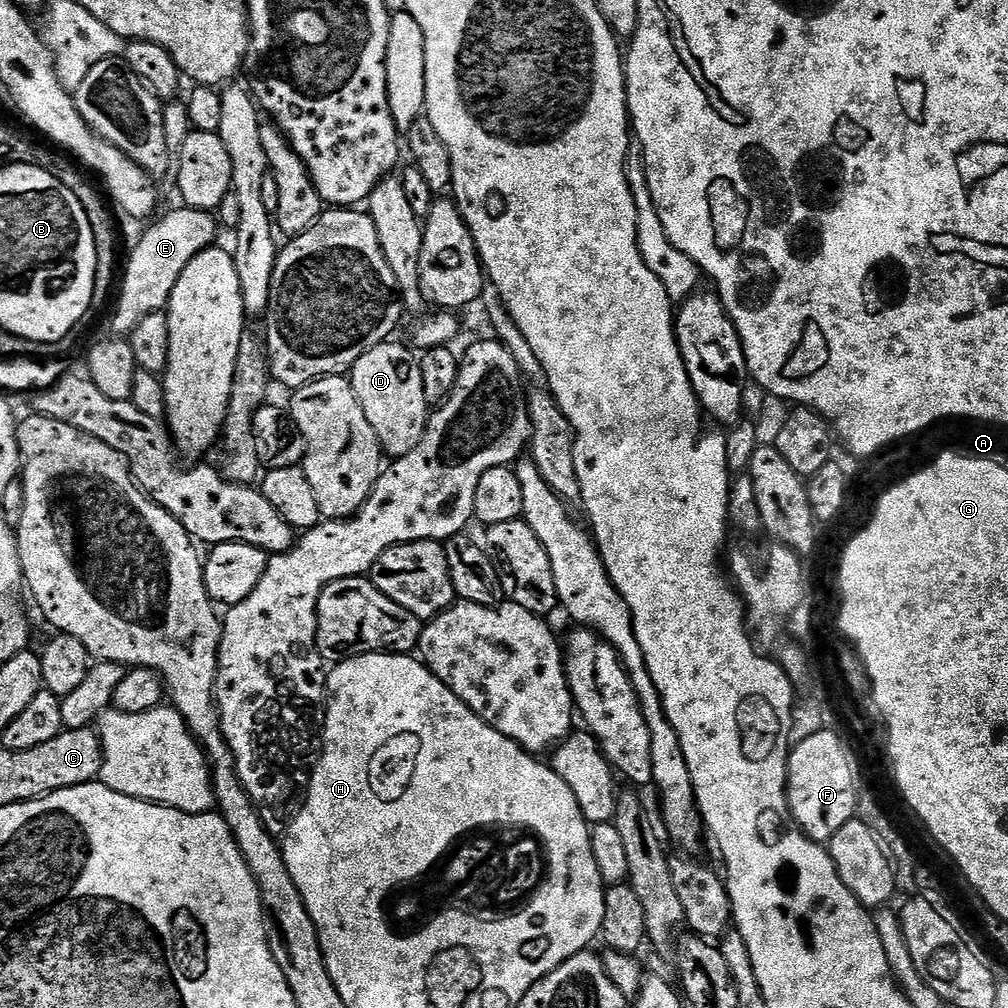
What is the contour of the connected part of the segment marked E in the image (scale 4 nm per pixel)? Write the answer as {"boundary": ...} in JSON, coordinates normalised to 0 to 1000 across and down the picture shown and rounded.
{"boundary":[[[178,205],[172,210],[165,211],[156,222],[146,223],[148,226],[140,232],[139,239],[132,244],[131,251],[127,254],[127,263],[124,266],[122,263],[121,281],[118,283],[117,297],[110,311],[111,325],[115,328],[112,330],[116,334],[123,335],[130,331],[141,319],[141,315],[154,310],[163,310],[177,276],[181,276],[181,268],[188,264],[193,254],[215,241],[216,218],[209,209],[201,206]]]}

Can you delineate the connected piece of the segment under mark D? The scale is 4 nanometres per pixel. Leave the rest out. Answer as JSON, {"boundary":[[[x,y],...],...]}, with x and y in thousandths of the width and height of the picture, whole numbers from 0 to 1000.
{"boundary":[[[384,337],[373,344],[369,344],[355,359],[351,361],[347,370],[349,385],[355,395],[359,407],[363,411],[363,419],[371,423],[371,431],[377,437],[377,443],[386,453],[396,454],[407,450],[415,442],[415,438],[421,433],[425,422],[427,406],[420,390],[419,367],[414,350],[408,345],[399,341]]]}

